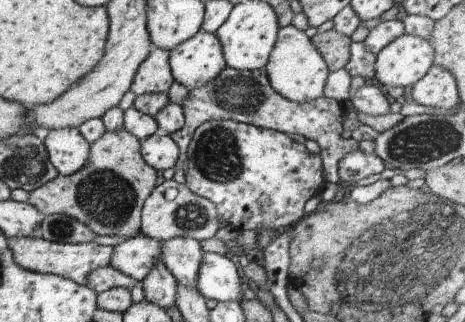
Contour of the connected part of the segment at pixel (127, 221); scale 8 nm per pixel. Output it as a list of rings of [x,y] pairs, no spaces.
[[[125,128],[120,131],[105,131],[104,135],[94,141],[90,147],[88,161],[84,167],[80,167],[73,175],[58,175],[48,184],[42,185],[39,189],[30,192],[28,202],[32,207],[40,209],[45,217],[52,214],[62,214],[72,217],[84,223],[96,236],[109,235],[120,238],[121,243],[130,237],[136,237],[141,233],[141,213],[145,200],[154,191],[157,180],[156,169],[153,169],[144,162],[140,153],[140,140],[136,139],[132,133],[128,133]]]

